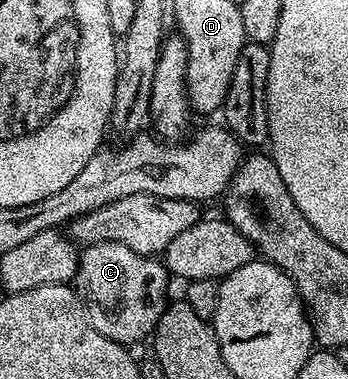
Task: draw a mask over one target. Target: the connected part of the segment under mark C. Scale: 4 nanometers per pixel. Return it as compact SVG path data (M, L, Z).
M100 241L80 250L72 284L91 327L107 339L133 347L156 329L170 296L169 281L170 274L160 260L139 255L123 243Z

